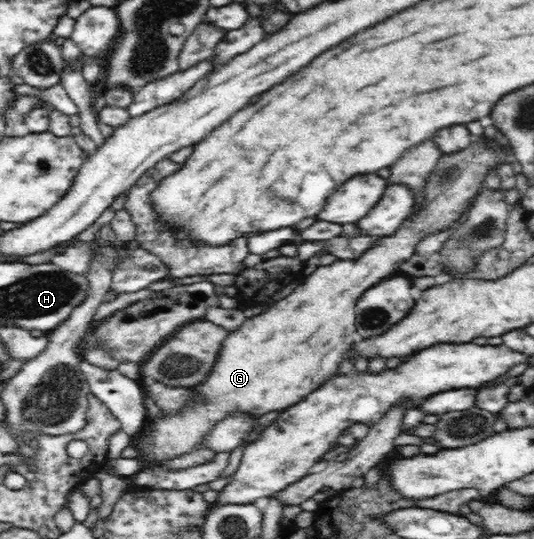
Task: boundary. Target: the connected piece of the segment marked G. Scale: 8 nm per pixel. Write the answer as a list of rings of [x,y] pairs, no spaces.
[[[481,135],[481,138],[471,140],[471,144],[463,150],[454,153],[443,153],[437,158],[437,164],[425,178],[419,195],[423,197],[420,207],[411,210],[411,214],[403,220],[401,226],[391,236],[379,238],[379,242],[365,250],[365,254],[357,260],[337,260],[329,266],[319,266],[307,280],[293,290],[289,296],[273,302],[266,311],[246,319],[241,326],[225,338],[223,348],[219,352],[215,368],[208,374],[202,383],[196,386],[200,394],[197,404],[187,407],[181,414],[163,416],[155,420],[151,426],[143,430],[137,440],[137,446],[147,464],[161,464],[175,456],[193,452],[202,448],[204,437],[214,428],[214,425],[231,414],[243,411],[253,417],[261,417],[268,412],[283,411],[287,407],[302,401],[311,391],[317,390],[325,381],[328,381],[337,372],[339,364],[345,360],[345,355],[351,351],[356,338],[357,298],[367,286],[375,286],[375,282],[383,282],[383,278],[391,278],[397,274],[399,264],[415,254],[417,243],[431,234],[448,229],[461,218],[465,208],[469,208],[477,194],[483,189],[485,177],[489,171],[495,171],[499,165],[510,163],[514,156],[509,147],[503,147],[491,136]]]

